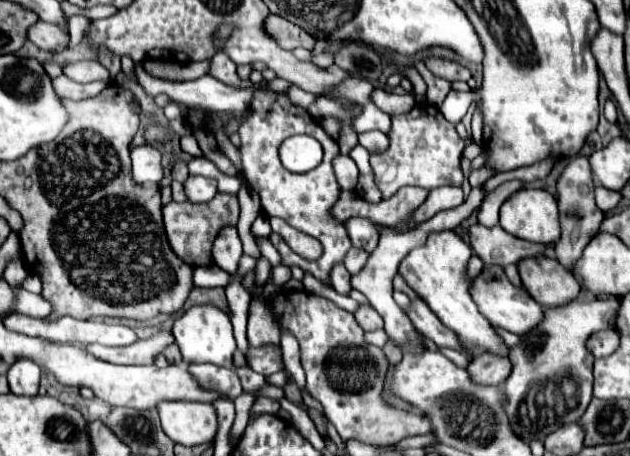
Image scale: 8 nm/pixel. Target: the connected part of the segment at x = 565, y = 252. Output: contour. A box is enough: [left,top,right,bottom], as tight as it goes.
[556,156,604,270]

